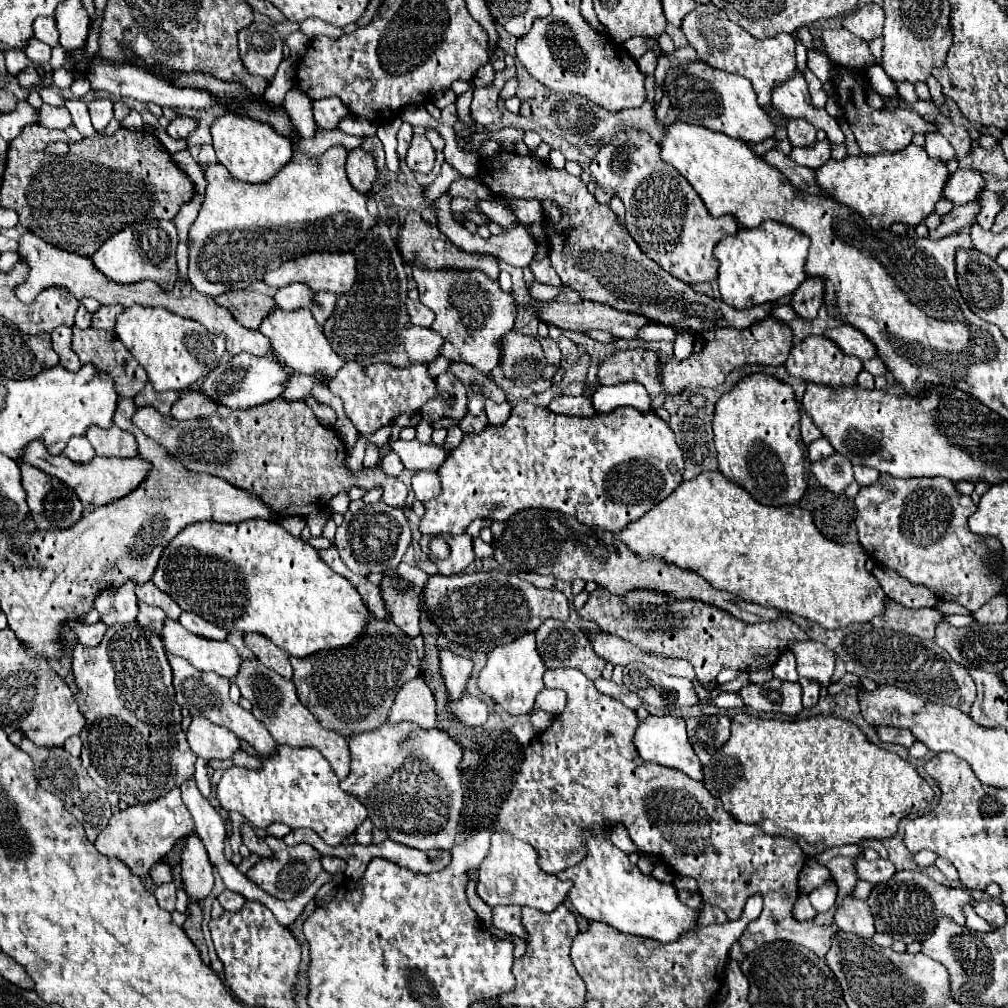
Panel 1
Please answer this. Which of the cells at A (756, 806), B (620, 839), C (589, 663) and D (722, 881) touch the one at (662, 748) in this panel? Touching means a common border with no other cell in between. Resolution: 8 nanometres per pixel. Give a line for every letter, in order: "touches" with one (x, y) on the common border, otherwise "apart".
A: touches (701, 772)
B: apart
C: apart
D: touches (658, 763)

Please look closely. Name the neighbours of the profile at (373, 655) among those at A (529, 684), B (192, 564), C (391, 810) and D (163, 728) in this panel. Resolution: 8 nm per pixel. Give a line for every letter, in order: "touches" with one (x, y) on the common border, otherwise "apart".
A: apart
B: touches (334, 650)
C: touches (368, 731)
D: apart

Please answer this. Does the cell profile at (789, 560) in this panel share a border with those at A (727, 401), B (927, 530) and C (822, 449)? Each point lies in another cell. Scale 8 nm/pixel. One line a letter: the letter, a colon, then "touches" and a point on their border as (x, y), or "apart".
A: touches (750, 494)
B: touches (864, 550)
C: apart

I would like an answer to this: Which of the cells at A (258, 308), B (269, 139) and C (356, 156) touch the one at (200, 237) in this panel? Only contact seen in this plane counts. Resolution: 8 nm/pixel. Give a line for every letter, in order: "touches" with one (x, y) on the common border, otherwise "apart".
A: touches (231, 290)
B: touches (249, 181)
C: touches (348, 178)

